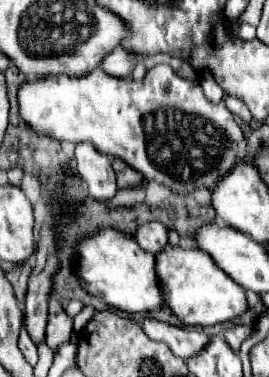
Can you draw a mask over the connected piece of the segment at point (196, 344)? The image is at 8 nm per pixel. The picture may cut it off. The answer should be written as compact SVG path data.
M141 318L141 328L151 340L167 344L171 352L183 360L199 354L209 342L209 336L199 328L179 328L155 318Z

